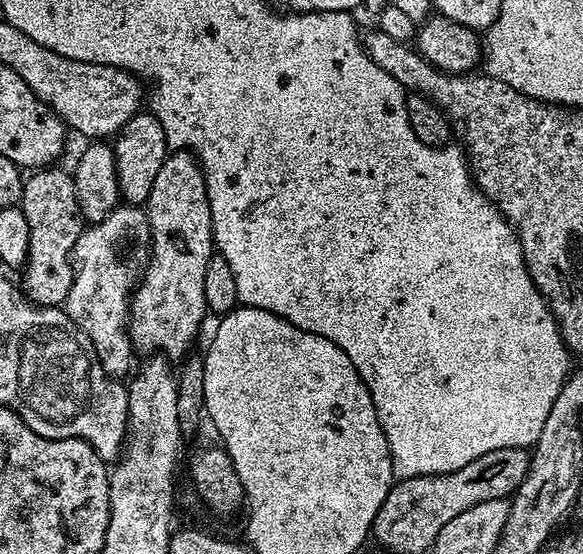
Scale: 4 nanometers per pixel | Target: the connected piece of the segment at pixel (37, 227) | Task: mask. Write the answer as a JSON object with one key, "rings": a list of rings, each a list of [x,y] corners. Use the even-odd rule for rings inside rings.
{"rings":[[[52,164],[47,168],[36,168],[25,177],[24,191],[19,207],[26,216],[26,224],[30,224],[30,248],[28,261],[22,267],[24,273],[23,297],[34,306],[63,307],[64,301],[70,296],[72,287],[72,249],[78,244],[78,236],[86,228],[80,216],[78,196],[74,192],[74,180],[67,169],[59,170],[59,165]]]}

